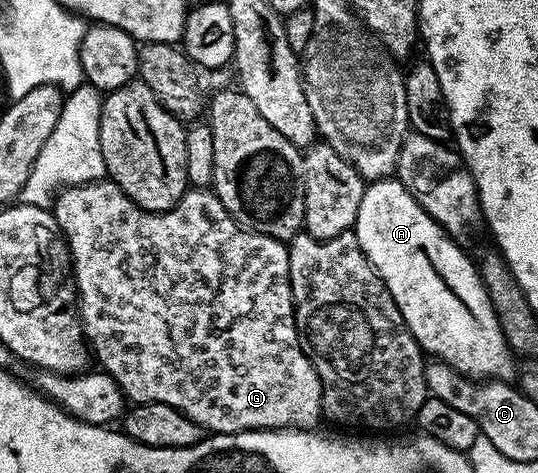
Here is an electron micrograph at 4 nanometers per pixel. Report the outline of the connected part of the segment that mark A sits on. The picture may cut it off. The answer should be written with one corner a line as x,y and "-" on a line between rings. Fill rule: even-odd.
382,179
366,184
355,232
359,247
372,263
374,271
384,279
387,291
395,299
411,335
430,358
446,361
465,377
507,382
514,380
515,353
505,341
499,319
495,319
491,299
487,299
487,291
477,273
476,264
471,260
470,254
468,257
457,246
458,242
439,223
435,223
435,219
431,219
431,215
427,215
423,207
419,207
411,191
407,191
401,181

